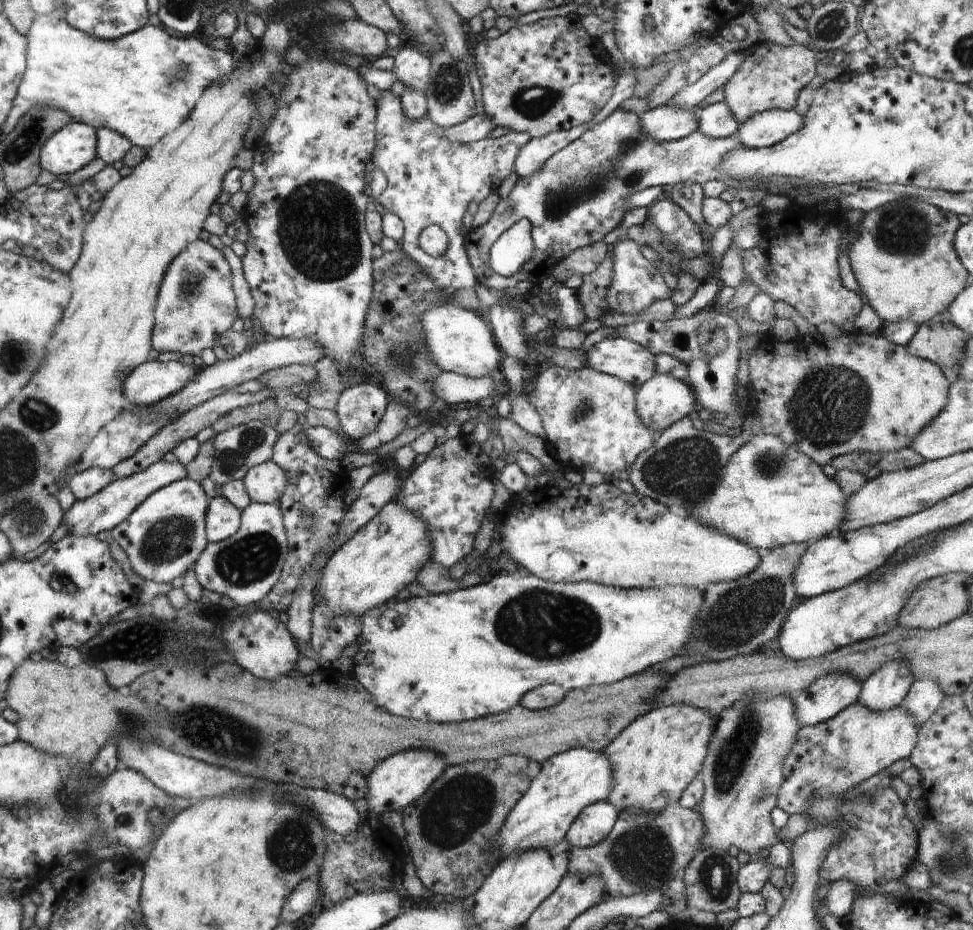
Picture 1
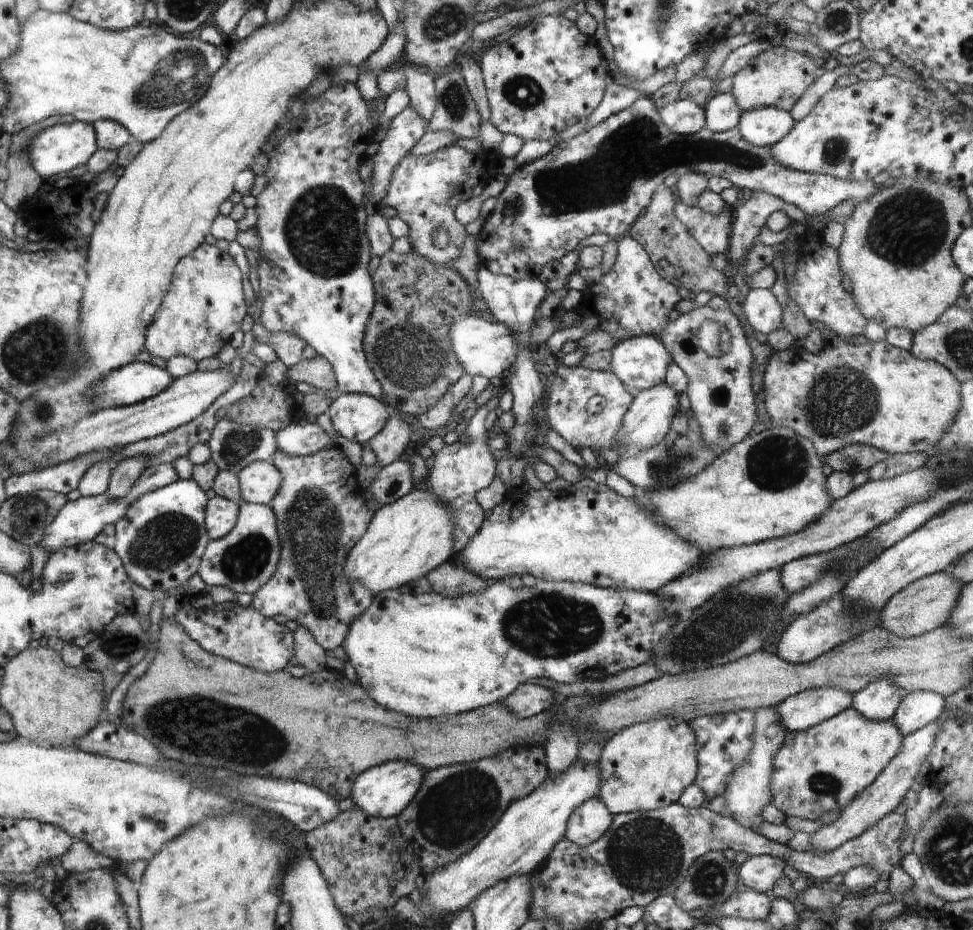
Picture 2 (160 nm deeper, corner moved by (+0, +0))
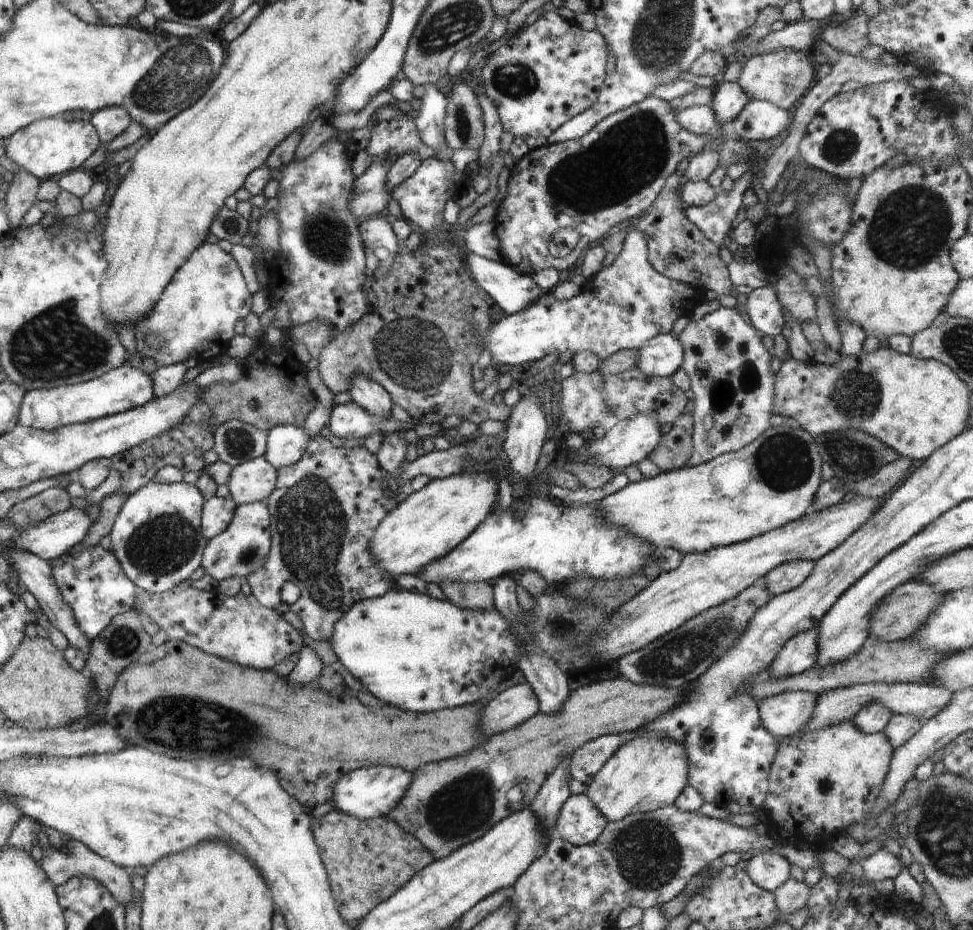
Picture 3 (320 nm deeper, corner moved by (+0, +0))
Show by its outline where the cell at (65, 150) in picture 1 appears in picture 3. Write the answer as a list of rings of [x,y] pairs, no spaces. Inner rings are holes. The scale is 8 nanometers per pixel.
[[[63,116],[43,118],[18,130],[5,146],[5,156],[41,181],[52,179],[54,172],[66,172],[80,166],[98,146],[98,131],[88,122],[66,120]]]

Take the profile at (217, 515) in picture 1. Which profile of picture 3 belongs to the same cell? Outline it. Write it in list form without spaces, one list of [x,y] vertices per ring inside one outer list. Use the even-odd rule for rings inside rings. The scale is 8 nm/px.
[[[212,497],[207,500],[203,510],[203,534],[209,541],[229,528],[234,518],[236,504],[230,497]]]

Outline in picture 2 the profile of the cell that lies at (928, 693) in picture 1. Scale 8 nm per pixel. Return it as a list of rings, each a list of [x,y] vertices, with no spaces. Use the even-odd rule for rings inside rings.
[[[925,690],[908,692],[892,719],[905,737],[934,722],[943,713],[943,706],[944,698],[939,694]]]

